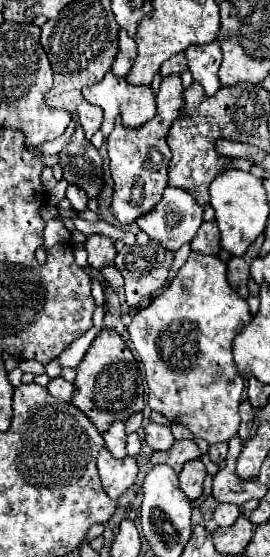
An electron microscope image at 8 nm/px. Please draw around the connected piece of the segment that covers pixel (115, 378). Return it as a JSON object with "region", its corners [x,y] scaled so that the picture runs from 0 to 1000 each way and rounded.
{"region":[[[378,589],[281,661],[281,671],[267,725],[304,732],[370,776],[407,768],[415,758],[474,754],[489,743],[533,736],[533,675],[511,668],[511,650],[437,596]]]}

